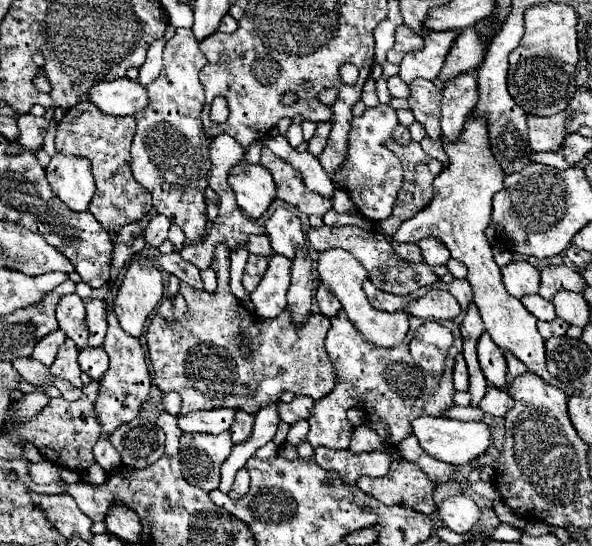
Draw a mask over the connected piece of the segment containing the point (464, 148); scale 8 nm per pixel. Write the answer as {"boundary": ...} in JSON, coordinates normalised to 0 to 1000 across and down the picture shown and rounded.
{"boundary":[[[794,211],[784,225],[780,247],[770,258],[747,251],[747,262],[750,262],[750,277],[757,284],[760,302],[733,328],[730,368],[696,401],[682,405],[679,416],[666,427],[666,438],[672,445],[686,445],[686,441],[706,445],[716,434],[740,438],[760,460],[764,474],[787,485],[791,493],[787,511],[797,522],[801,555],[807,559],[807,570],[818,588],[818,603],[828,610],[831,625],[841,636],[858,639],[865,650],[872,650],[899,683],[916,690],[922,701],[966,723],[966,712],[953,709],[953,701],[946,701],[922,679],[919,621],[912,617],[909,599],[905,599],[909,584],[878,555],[878,548],[858,540],[848,518],[848,500],[831,474],[828,445],[821,441],[821,430],[818,430],[821,416],[828,412],[831,361],[838,350],[848,346],[848,328],[855,324],[855,317],[841,306],[828,277],[821,222],[814,214]]]}

